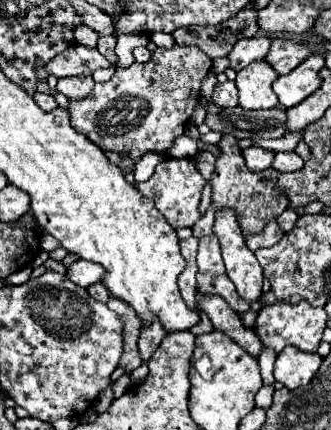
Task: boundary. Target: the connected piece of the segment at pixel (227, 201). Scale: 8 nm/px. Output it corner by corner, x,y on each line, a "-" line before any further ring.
224,135
222,137
220,151
222,151
222,155
218,157
216,169
214,169
212,179
210,179
212,205
214,205
216,211
234,209
236,217
238,217
238,225
240,225
244,237
256,235
288,207
286,195
276,189
276,179
280,177
280,173
272,167
266,169
266,171
260,171
260,173
250,173
244,165
242,151
238,149
234,135

